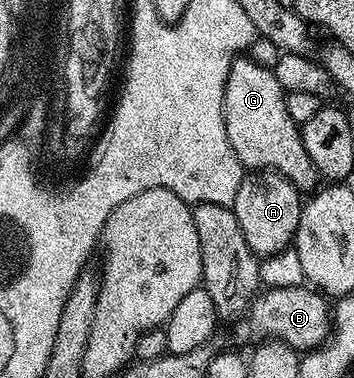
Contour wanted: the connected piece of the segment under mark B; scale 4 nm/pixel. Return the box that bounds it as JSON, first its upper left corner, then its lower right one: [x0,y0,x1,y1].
[241,284,331,351]

